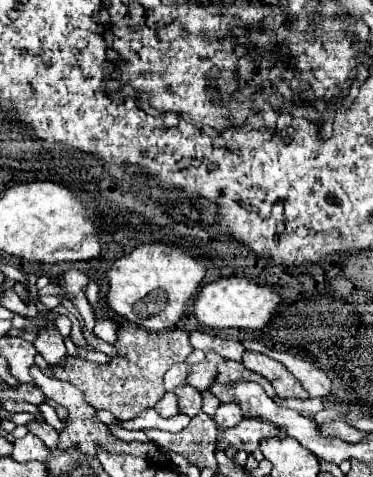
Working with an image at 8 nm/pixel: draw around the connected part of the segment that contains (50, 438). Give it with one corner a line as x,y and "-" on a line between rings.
30,421
26,427
28,427
28,431
30,431
32,435
40,437
40,439
50,447
50,449
54,449
54,447
56,447
56,443
58,443
58,433
56,433
56,429
52,429
48,423

